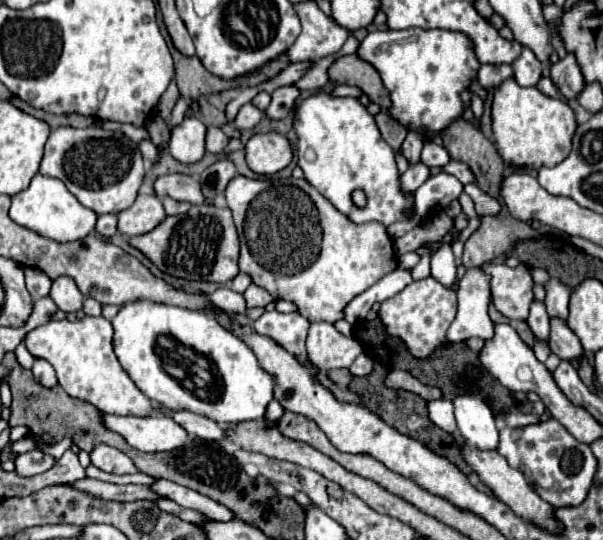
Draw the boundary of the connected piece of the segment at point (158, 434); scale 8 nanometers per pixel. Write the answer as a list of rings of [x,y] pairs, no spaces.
[[[103,415],[103,425],[115,433],[119,433],[131,447],[157,453],[157,451],[171,451],[183,447],[189,439],[187,431],[175,423],[171,417],[165,415]]]

